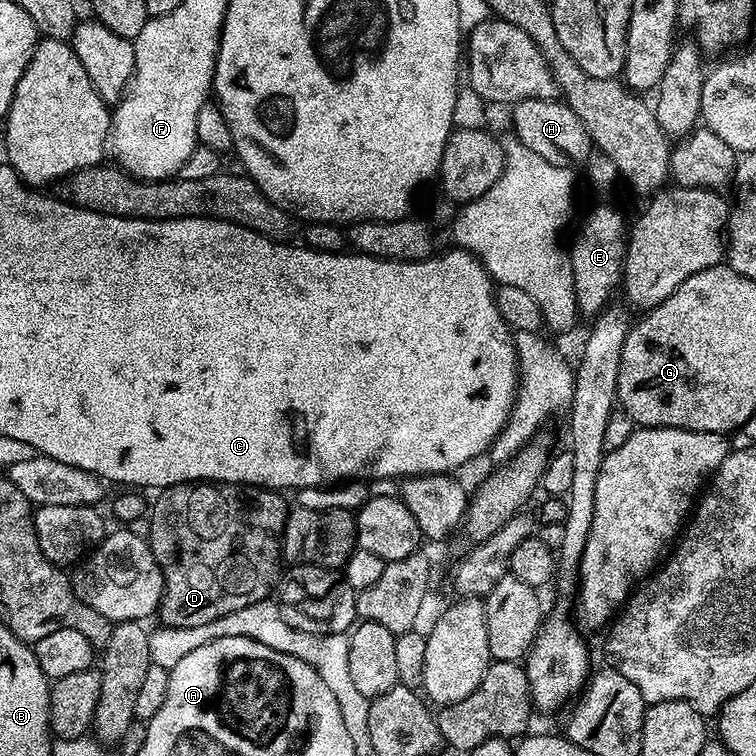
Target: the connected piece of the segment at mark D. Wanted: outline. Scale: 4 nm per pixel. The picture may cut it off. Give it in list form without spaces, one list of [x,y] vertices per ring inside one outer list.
[[[189,482],[187,484],[172,484],[159,493],[160,496],[150,508],[148,520],[147,542],[164,576],[164,593],[160,599],[158,620],[165,628],[178,626],[204,626],[206,622],[214,622],[226,614],[234,614],[234,610],[242,610],[242,606],[254,606],[258,602],[269,599],[277,587],[282,575],[282,541],[284,539],[284,524],[288,520],[290,504],[284,501],[285,493],[275,488],[253,486],[251,484],[221,484],[219,482]]]

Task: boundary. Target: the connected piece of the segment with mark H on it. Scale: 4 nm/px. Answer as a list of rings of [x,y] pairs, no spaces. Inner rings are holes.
[[[530,98],[515,101],[513,108],[516,109],[512,112],[511,131],[522,142],[522,146],[526,146],[526,150],[534,150],[538,158],[546,158],[548,164],[559,168],[572,168],[576,164],[587,165],[593,155],[594,145],[578,114],[570,110],[567,102]]]

